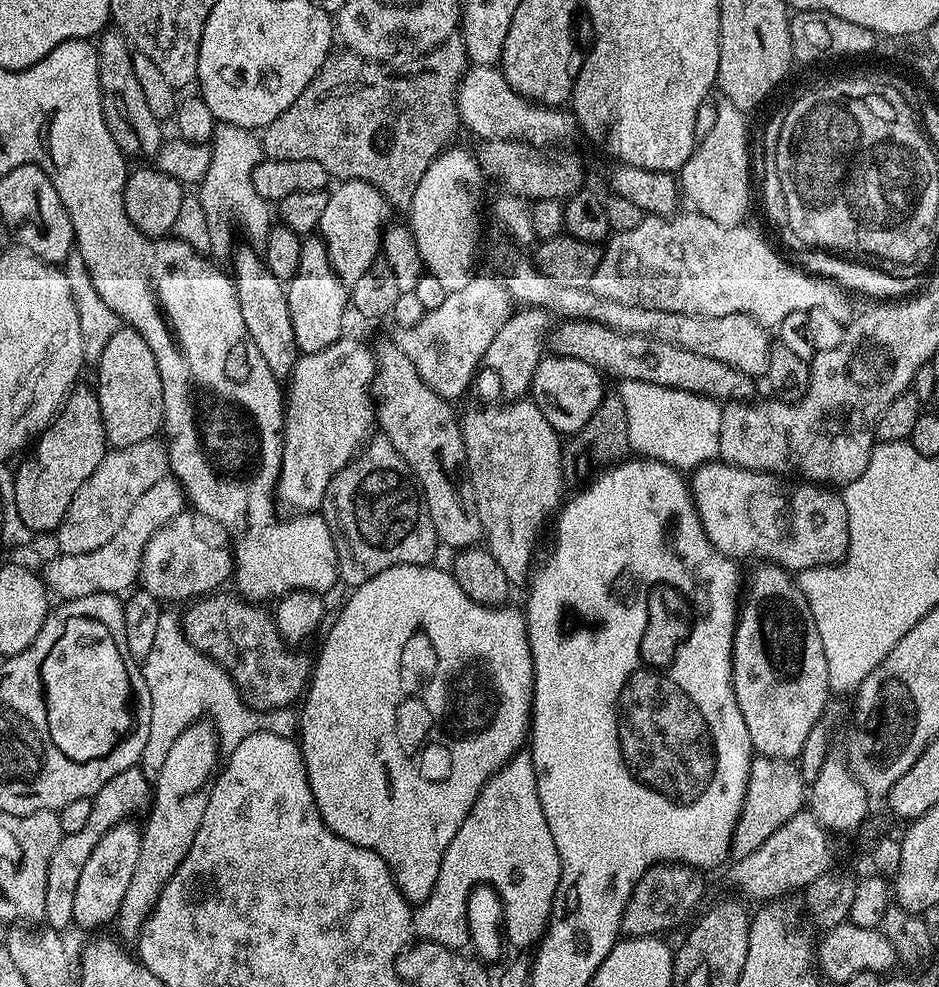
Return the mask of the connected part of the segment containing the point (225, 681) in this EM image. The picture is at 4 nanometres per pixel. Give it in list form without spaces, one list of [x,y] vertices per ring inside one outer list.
[[[161,611],[158,618],[158,634],[154,634],[154,647],[150,654],[142,662],[142,671],[146,678],[146,686],[150,690],[150,735],[146,737],[146,746],[140,755],[143,767],[149,773],[155,774],[160,771],[162,762],[166,762],[166,754],[170,754],[170,746],[174,746],[174,740],[192,724],[203,721],[208,711],[212,711],[211,723],[216,730],[216,736],[220,740],[221,749],[225,753],[233,752],[242,742],[242,738],[250,738],[255,732],[273,732],[282,738],[293,738],[298,732],[298,712],[295,707],[270,708],[257,711],[253,705],[241,696],[235,682],[233,682],[228,671],[217,661],[207,654],[199,652],[184,636],[179,615]]]

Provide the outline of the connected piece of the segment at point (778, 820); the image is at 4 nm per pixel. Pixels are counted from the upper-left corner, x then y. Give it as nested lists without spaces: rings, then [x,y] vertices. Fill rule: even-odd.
[[[757,755],[750,766],[750,774],[746,782],[746,798],[732,835],[730,856],[733,861],[746,858],[746,854],[754,854],[778,826],[790,822],[805,807],[806,785],[800,776],[800,769],[791,760],[779,760],[769,756]]]

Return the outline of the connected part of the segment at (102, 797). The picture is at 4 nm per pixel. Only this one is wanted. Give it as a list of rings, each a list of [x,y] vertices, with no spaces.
[[[134,767],[122,770],[122,774],[114,774],[114,778],[110,778],[110,782],[106,782],[106,786],[102,786],[102,790],[98,790],[98,794],[92,797],[92,809],[86,827],[69,836],[63,836],[52,855],[46,878],[47,927],[63,933],[64,927],[72,924],[74,890],[78,890],[78,874],[82,874],[86,858],[94,854],[94,846],[98,846],[102,834],[106,834],[115,824],[136,818],[132,816],[138,815],[139,812],[140,815],[147,813],[152,803],[152,789],[149,777],[139,767]]]

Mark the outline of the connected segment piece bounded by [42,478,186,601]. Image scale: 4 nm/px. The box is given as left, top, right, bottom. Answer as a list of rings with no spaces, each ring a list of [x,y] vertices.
[[[175,478],[154,482],[154,486],[150,486],[142,498],[138,498],[138,503],[126,517],[126,523],[118,530],[118,534],[114,534],[114,538],[110,538],[110,542],[106,542],[106,546],[98,546],[98,550],[90,550],[90,554],[56,554],[42,571],[42,579],[49,593],[53,597],[60,596],[56,598],[61,601],[86,598],[86,594],[127,593],[133,587],[131,584],[137,583],[146,542],[150,542],[150,538],[163,524],[170,523],[185,508],[184,489]]]

